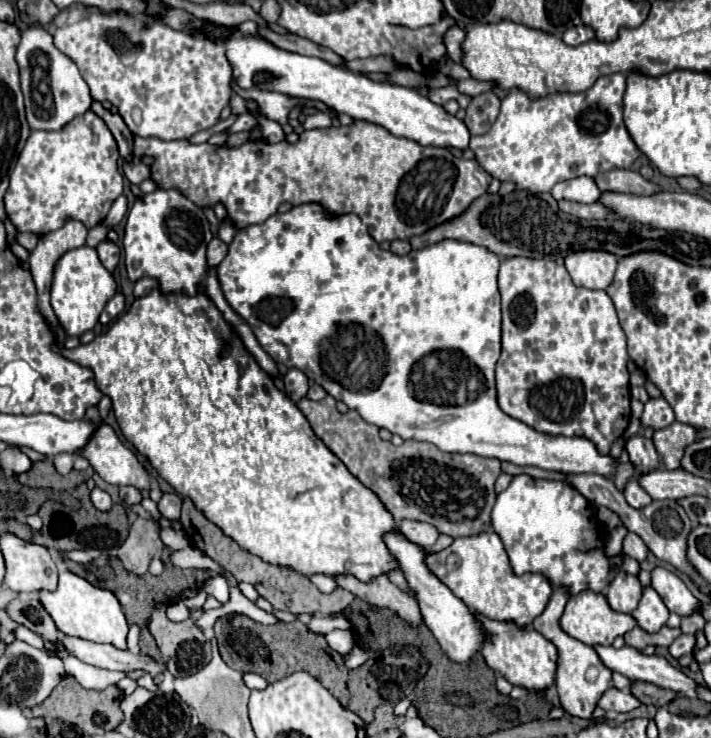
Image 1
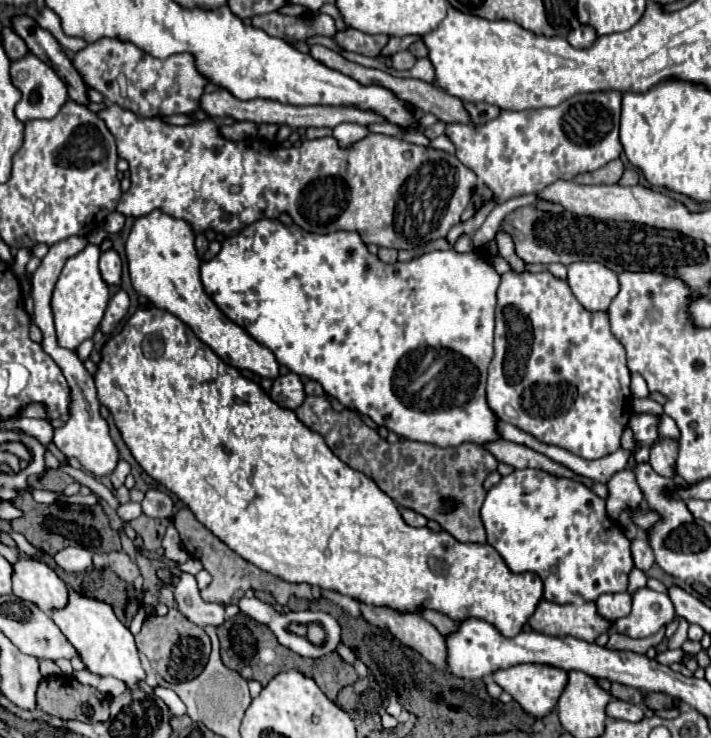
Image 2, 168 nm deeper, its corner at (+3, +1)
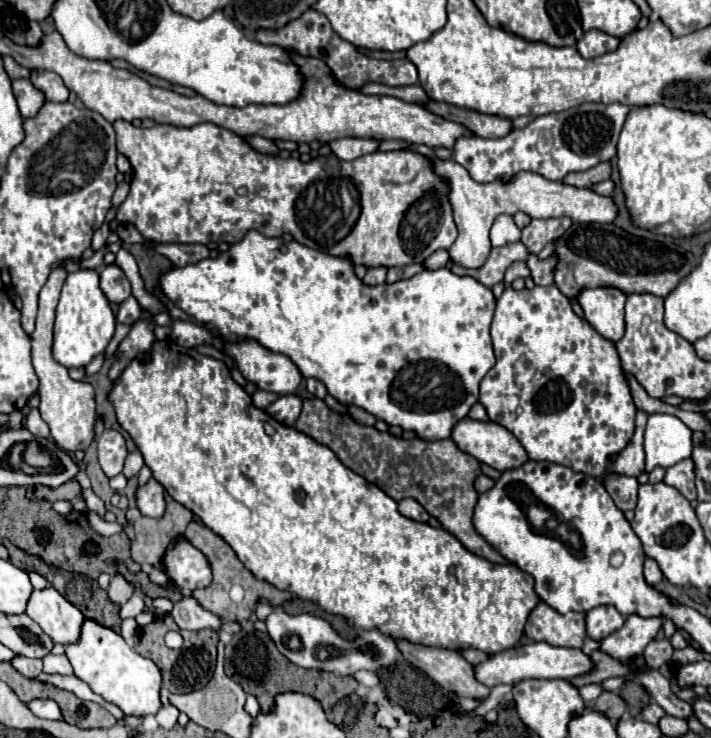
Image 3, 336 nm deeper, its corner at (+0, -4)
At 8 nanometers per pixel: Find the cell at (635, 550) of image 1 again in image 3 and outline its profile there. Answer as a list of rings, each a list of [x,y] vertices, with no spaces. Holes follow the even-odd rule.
[[[653,559],[645,561],[645,579],[649,585],[657,585],[663,579],[663,573],[659,569],[659,565]]]

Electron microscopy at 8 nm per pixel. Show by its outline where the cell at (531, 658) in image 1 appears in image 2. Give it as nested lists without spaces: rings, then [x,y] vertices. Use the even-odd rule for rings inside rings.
[[[528,664],[510,666],[508,670],[496,670],[494,682],[500,684],[512,698],[528,712],[538,718],[546,716],[558,702],[568,674],[564,670],[552,670],[552,666]]]

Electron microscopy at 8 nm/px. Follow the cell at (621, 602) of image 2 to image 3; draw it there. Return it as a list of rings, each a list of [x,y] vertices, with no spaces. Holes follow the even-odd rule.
[[[595,607],[585,613],[587,619],[587,637],[593,641],[601,641],[619,627],[623,627],[625,617],[615,611],[615,607]]]

